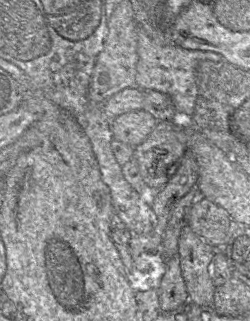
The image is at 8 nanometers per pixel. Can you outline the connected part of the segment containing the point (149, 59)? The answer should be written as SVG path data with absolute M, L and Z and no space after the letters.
M140 28L137 37L138 63L136 67L136 85L146 91L157 91L168 95L176 108L177 114L192 118L195 111L198 87L196 83L196 68L203 60L220 62L223 57L215 52L189 50L177 45L161 45L149 37Z

